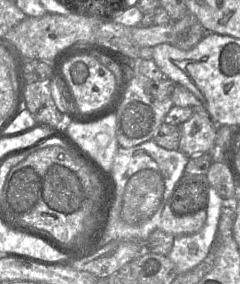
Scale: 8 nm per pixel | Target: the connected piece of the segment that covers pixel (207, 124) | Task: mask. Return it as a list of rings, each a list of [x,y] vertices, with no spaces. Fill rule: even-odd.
[[[193,115],[180,125],[179,150],[188,157],[209,153],[217,136],[217,125],[209,115]]]

